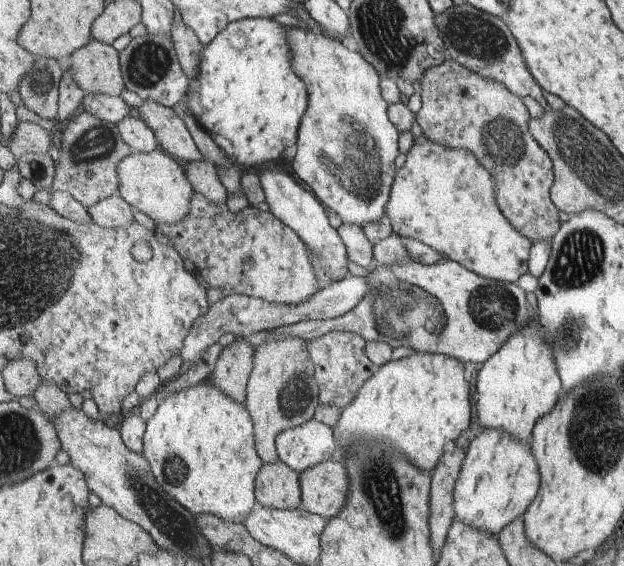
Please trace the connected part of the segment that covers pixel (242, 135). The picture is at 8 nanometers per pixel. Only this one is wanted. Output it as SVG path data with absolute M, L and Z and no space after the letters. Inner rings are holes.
M244 18L230 24L210 45L204 47L200 56L198 76L191 82L186 110L230 162L239 168L261 166L271 160L278 162L287 146L298 144L298 132L309 97L305 81L293 70L287 27L281 26L273 18Z

